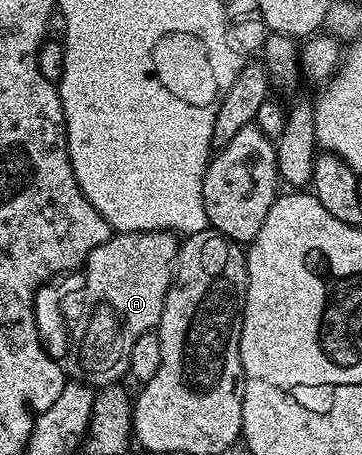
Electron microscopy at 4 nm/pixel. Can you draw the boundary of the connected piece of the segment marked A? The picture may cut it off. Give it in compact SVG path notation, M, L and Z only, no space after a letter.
M119 232L88 254L84 265L86 292L98 296L99 308L89 313L81 333L82 372L86 375L82 376L86 384L98 390L109 388L129 373L136 338L155 331L162 317L166 295L174 281L179 247L179 237L172 232Z

